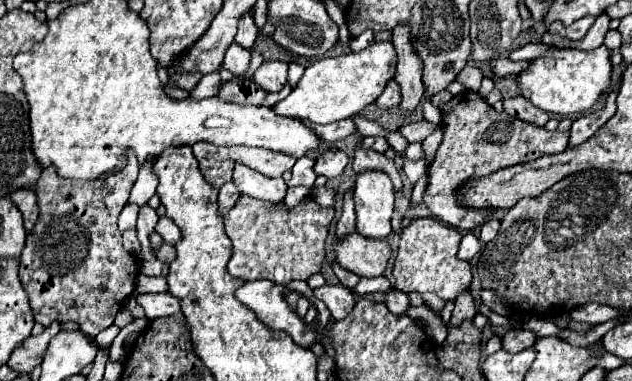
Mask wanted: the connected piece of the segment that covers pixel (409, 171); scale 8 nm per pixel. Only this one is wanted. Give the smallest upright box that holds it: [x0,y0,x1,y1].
[399,153,426,184]

